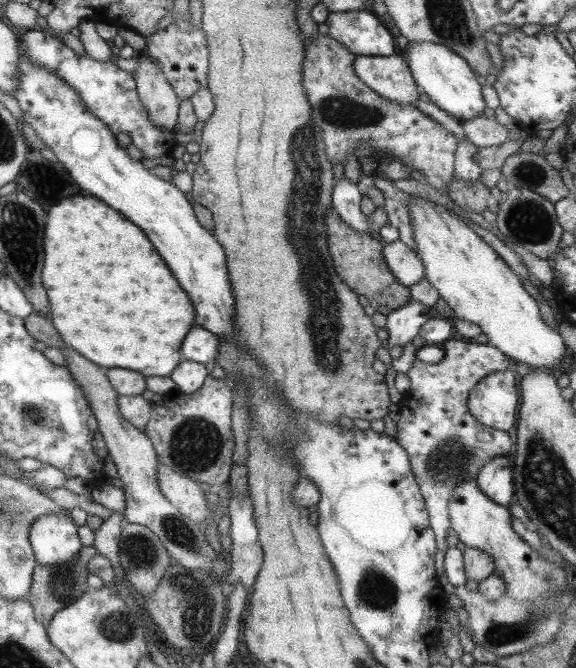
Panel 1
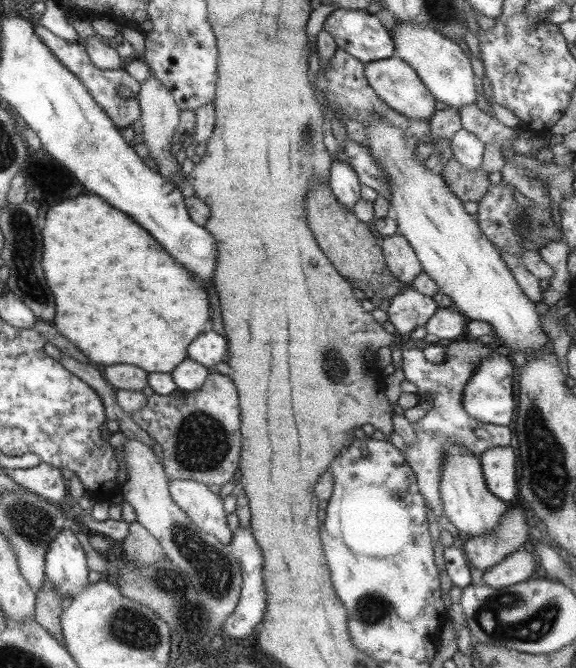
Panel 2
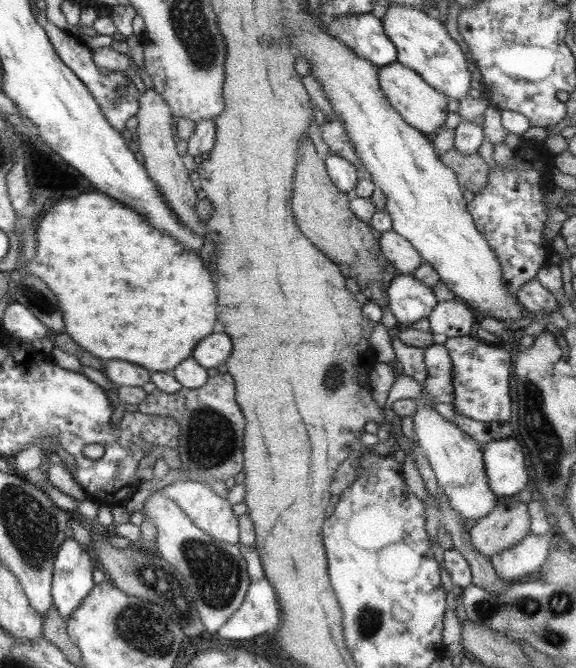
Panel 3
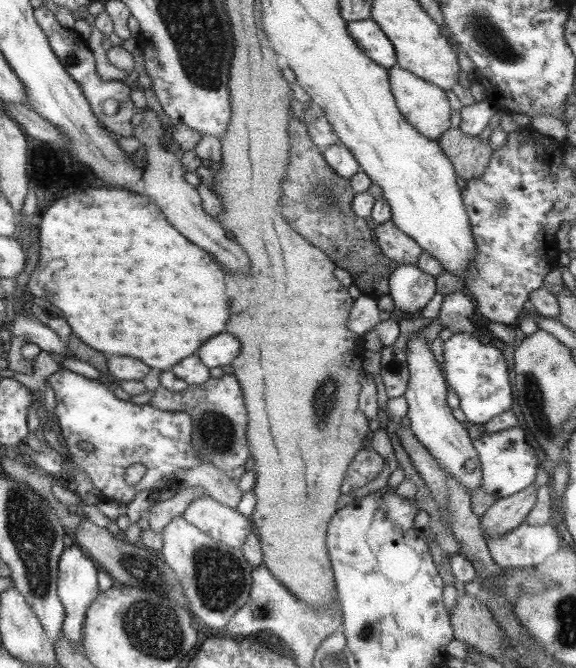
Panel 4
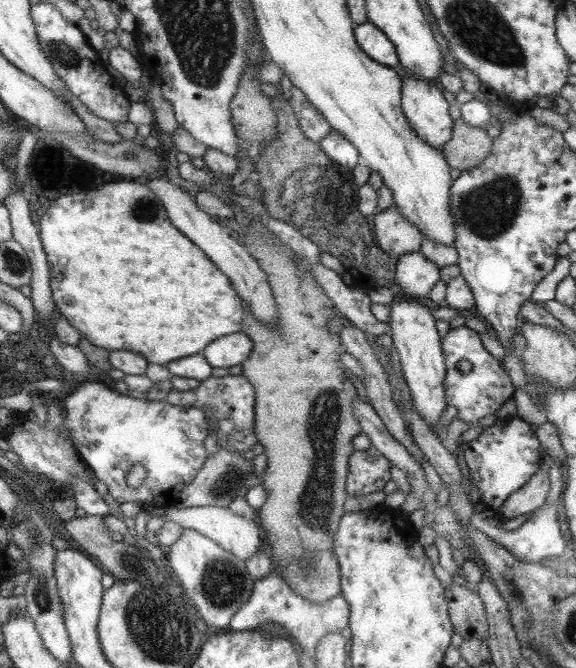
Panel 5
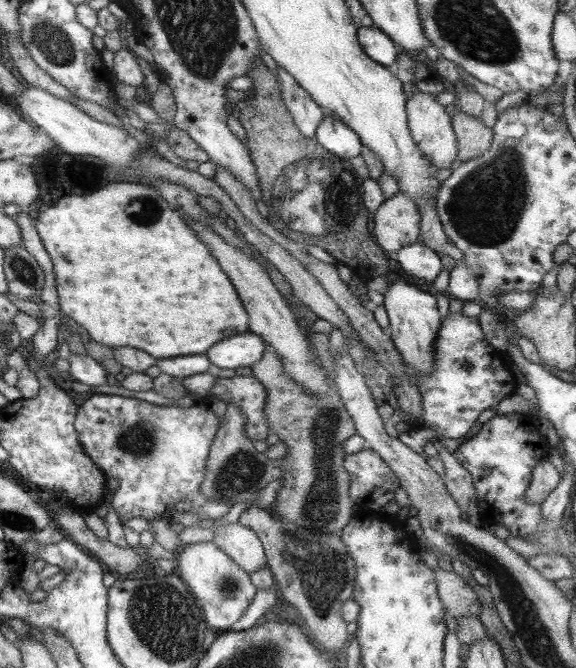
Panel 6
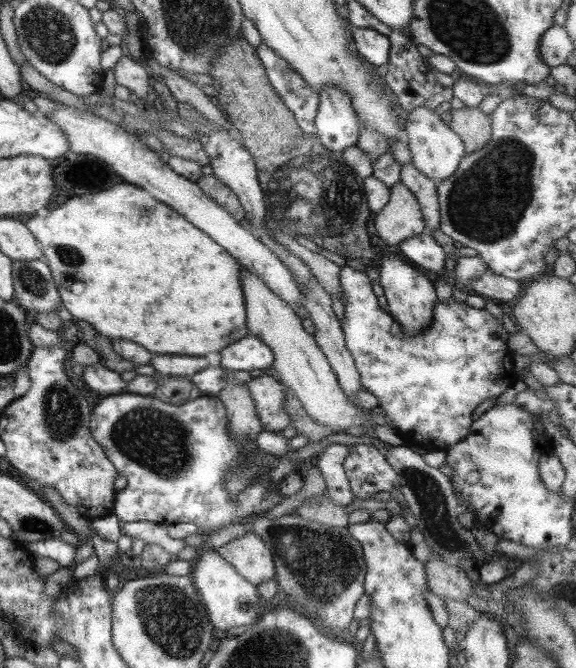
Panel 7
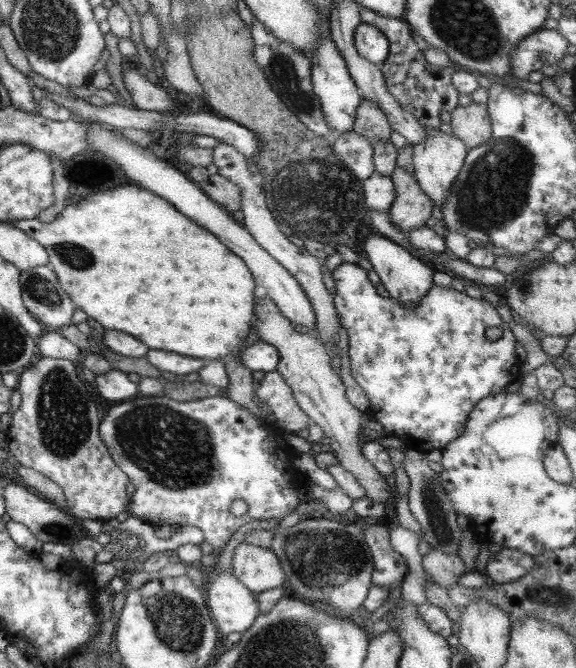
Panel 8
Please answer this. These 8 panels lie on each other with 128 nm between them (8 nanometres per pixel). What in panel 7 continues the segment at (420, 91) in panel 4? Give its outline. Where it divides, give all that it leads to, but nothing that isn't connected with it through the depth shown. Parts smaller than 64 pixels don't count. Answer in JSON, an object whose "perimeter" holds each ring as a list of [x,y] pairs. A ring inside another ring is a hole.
{"perimeter":[[[422,106],[413,107],[406,114],[404,129],[409,154],[412,158],[412,165],[423,176],[426,176],[427,180],[431,180],[437,184],[450,174],[453,174],[453,171],[459,164],[460,158],[465,155],[464,144],[433,109]]]}

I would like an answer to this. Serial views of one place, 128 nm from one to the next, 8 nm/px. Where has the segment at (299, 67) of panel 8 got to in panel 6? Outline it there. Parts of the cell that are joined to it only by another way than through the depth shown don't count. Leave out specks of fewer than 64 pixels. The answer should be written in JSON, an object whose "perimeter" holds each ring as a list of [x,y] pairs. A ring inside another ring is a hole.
{"perimeter":[[[277,66],[276,81],[281,91],[283,104],[290,112],[297,130],[307,138],[315,136],[317,126],[321,124],[326,111],[315,104],[309,94],[280,66]]]}

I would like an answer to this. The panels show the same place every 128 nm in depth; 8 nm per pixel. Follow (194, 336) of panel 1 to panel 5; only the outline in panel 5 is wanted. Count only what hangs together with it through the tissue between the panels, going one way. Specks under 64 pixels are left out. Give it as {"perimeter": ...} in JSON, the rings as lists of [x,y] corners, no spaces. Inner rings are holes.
{"perimeter":[[[227,334],[223,338],[215,338],[205,346],[203,356],[211,368],[229,368],[243,362],[251,352],[251,342],[245,334]]]}

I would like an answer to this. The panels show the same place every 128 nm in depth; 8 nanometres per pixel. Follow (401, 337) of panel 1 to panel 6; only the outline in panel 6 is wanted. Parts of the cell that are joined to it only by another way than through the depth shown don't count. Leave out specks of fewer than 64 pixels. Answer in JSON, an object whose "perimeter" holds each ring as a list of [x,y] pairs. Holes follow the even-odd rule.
{"perimeter":[[[419,242],[402,246],[396,261],[407,276],[423,282],[434,282],[442,270],[439,255]]]}

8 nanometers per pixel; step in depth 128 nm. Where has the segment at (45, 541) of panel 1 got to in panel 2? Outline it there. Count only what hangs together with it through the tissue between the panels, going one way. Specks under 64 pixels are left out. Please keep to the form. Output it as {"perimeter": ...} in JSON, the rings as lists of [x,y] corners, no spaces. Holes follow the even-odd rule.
{"perimeter":[[[69,528],[60,529],[48,542],[43,561],[44,576],[55,592],[69,602],[75,592],[88,584],[88,569],[75,534]]]}

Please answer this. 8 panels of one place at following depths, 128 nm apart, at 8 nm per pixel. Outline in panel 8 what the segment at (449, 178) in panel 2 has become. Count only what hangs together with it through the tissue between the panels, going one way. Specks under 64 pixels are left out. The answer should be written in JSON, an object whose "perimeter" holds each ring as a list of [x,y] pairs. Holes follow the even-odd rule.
{"perimeter":[[[471,102],[450,110],[450,132],[456,136],[469,151],[490,139],[490,118],[483,103]]]}

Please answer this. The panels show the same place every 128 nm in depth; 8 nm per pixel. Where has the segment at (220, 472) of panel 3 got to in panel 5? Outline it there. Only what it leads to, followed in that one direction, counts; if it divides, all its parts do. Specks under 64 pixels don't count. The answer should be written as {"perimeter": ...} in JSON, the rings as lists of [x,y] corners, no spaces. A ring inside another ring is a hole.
{"perimeter":[[[227,375],[222,377],[208,376],[198,382],[199,386],[187,392],[172,389],[167,394],[166,401],[169,405],[191,407],[203,413],[206,429],[214,434],[216,446],[229,452],[244,452],[256,443],[254,435],[254,410],[255,393],[253,387],[243,375]]]}

